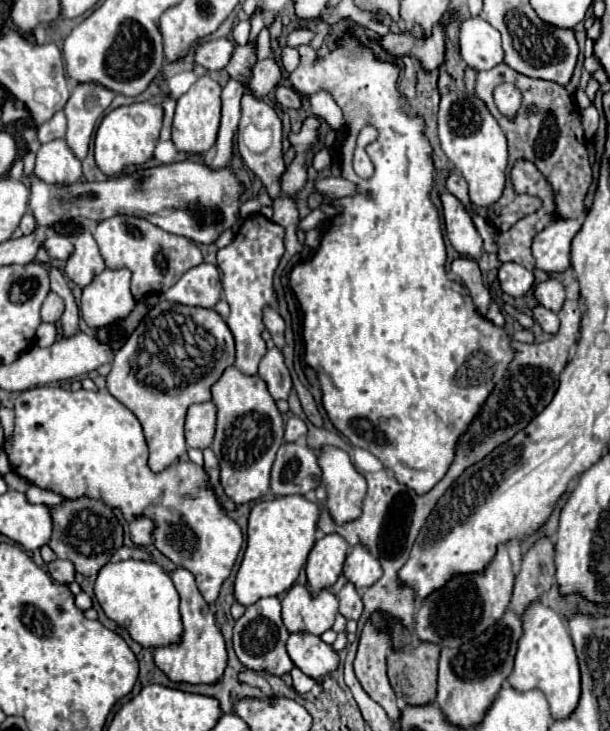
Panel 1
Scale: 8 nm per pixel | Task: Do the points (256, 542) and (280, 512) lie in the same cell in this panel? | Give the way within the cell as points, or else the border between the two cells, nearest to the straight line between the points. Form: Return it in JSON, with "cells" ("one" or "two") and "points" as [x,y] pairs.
{"cells":"one","points":[[269,528]]}

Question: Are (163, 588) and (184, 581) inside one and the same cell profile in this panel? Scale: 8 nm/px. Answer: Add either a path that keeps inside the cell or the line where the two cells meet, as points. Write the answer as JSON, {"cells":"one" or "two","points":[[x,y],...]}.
{"cells":"two","points":[[154,650],[161,647],[178,645],[183,638],[184,625],[180,614],[180,595],[170,574]]}

